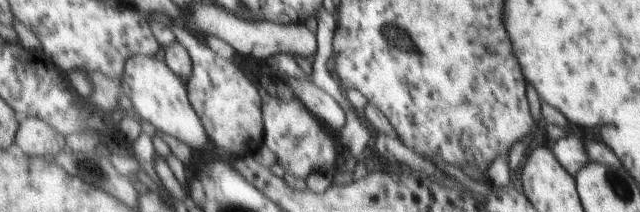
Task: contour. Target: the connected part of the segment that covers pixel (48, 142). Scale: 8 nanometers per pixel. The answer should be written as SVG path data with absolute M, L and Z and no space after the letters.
M25 118L16 133L19 147L29 156L47 155L59 141L61 133L41 118Z

